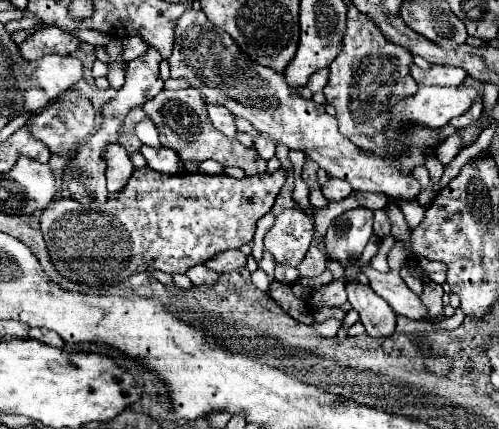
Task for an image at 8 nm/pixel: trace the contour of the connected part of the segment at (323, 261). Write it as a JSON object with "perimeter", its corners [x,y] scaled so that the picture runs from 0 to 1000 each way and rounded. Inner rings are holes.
{"perimeter":[[[623,573],[611,606],[599,615],[599,634],[603,643],[615,643],[615,648],[635,648],[643,643],[647,634],[655,629],[655,601],[651,592],[635,578],[635,573]]]}

